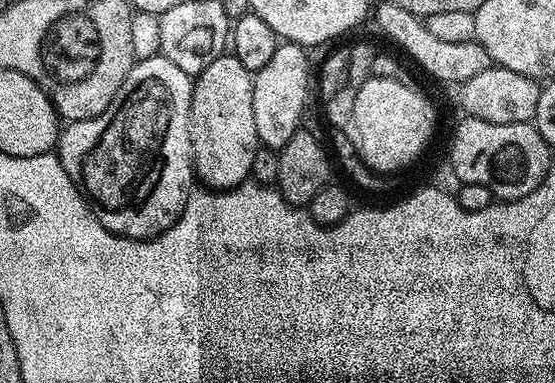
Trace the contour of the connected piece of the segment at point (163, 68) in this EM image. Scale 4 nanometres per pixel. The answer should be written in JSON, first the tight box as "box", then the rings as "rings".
{"box":[58,53,194,238],"rings":[[[161,53],[155,54],[152,58],[141,58],[133,61],[130,72],[122,84],[122,88],[118,88],[114,100],[110,100],[110,104],[104,111],[98,116],[87,118],[81,122],[68,122],[61,129],[58,139],[58,157],[62,168],[66,168],[66,176],[70,176],[70,180],[74,180],[78,192],[87,200],[88,205],[91,206],[94,212],[94,216],[102,224],[102,228],[106,228],[118,236],[126,236],[127,238],[157,238],[164,230],[169,230],[178,220],[180,213],[184,211],[186,200],[194,189],[192,121],[190,120],[193,81],[193,75],[182,72],[182,68],[178,68],[178,64],[174,64],[174,60],[165,58]]]}

